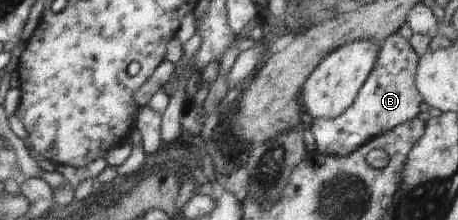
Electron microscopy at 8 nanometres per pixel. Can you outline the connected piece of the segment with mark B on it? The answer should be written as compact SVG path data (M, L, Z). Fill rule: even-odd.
M399 32L390 35L378 46L378 60L353 105L336 118L320 118L314 121L311 131L319 153L337 157L349 155L370 139L381 135L383 131L389 131L419 115L419 105L423 103L415 85L419 56L409 44L409 40Z

